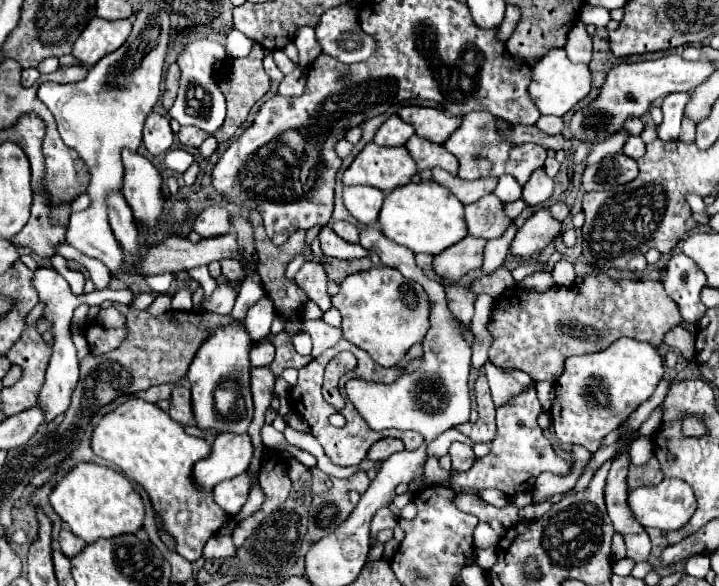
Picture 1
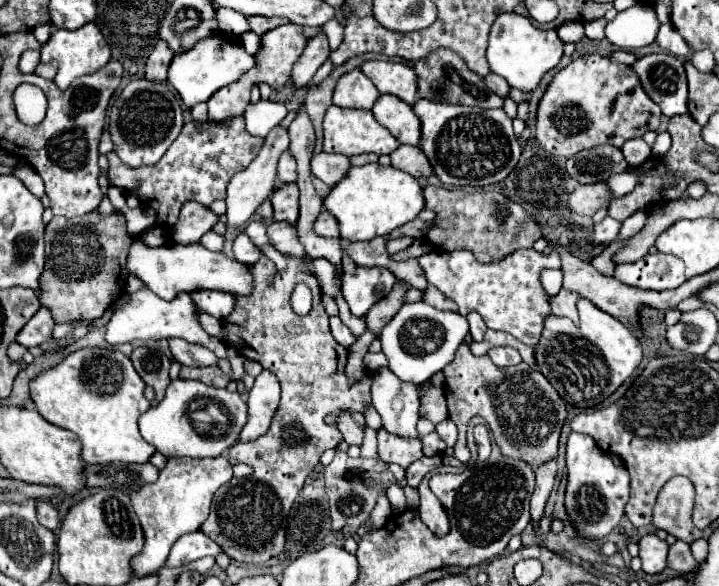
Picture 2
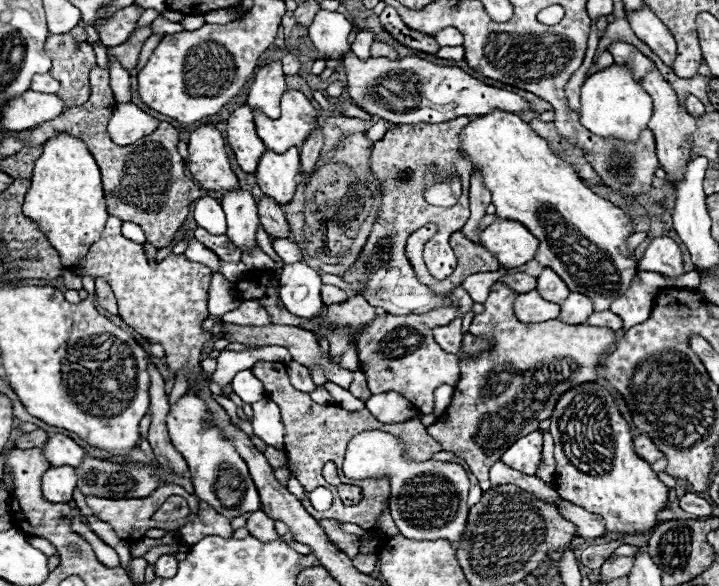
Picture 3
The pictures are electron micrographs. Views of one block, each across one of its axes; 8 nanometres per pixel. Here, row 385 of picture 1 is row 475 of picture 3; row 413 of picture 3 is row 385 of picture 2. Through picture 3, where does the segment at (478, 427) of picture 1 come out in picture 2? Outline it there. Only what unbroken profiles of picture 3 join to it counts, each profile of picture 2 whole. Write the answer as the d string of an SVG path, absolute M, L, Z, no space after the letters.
M462 344L456 350L454 360L444 368L444 374L448 414L458 426L454 458L464 464L470 460L470 452L466 448L466 426L474 416L482 416L488 422L494 440L504 456L522 460L532 468L556 460L558 438L568 416L568 404L538 370L530 368L526 362L498 368L488 356L476 358L470 348Z

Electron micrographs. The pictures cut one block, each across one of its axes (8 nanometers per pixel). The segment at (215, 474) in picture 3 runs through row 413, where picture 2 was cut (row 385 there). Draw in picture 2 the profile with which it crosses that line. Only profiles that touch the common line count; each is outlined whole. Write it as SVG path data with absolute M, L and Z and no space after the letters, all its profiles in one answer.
M196 380L170 382L162 402L144 412L138 420L142 438L166 458L214 458L228 450L246 424L246 400L238 392L206 386Z

